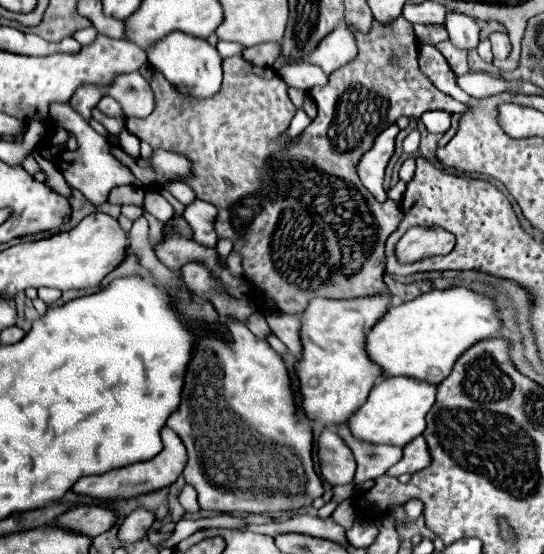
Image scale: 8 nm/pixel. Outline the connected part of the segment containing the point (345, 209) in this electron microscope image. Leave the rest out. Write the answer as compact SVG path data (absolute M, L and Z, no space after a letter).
M399 17L393 23L393 29L389 29L389 25L377 25L377 21L373 23L373 29L365 35L365 33L357 33L357 47L359 47L359 55L353 59L353 63L343 65L341 69L333 71L329 75L329 83L325 87L313 87L309 93L313 97L313 101L317 103L317 117L311 121L311 125L297 137L285 137L283 133L289 129L289 121L293 119L293 107L291 101L287 97L287 83L281 79L281 75L275 69L269 67L255 67L251 63L247 63L241 57L229 57L223 59L223 83L219 93L215 93L209 99L193 99L193 97L185 97L181 95L165 77L163 73L159 73L157 69L153 71L151 77L151 89L155 93L155 101L157 107L155 111L145 117L145 119L137 119L137 117L129 117L127 119L127 129L137 135L139 139L147 141L153 149L167 149L167 151L175 151L181 153L185 157L189 157L193 161L193 169L195 169L195 177L191 177L187 183L193 187L193 191L197 193L199 199L205 199L207 203L215 205L219 211L219 217L215 221L215 231L219 237L231 239L233 241L233 249L237 253L243 255L243 271L245 277L257 287L257 291L263 291L267 295L271 295L279 309L285 313L303 313L307 309L307 303L313 297L327 297L327 299L353 299L353 297L365 297L365 295L377 295L377 293L385 293L385 283L383 283L383 273L385 273L385 241L389 237L389 233L393 233L393 229L397 229L399 221L401 221L401 209L399 205L391 205L391 201L379 203L371 197L371 193L363 187L363 183L359 181L357 175L357 163L361 161L361 157L371 149L377 133L385 131L389 125L393 125L399 117L409 117L409 119L419 119L423 113L427 111L449 111L449 113L465 113L469 107L465 103L459 103L457 99L445 95L443 91L439 91L419 69L417 65L417 41L415 41L415 33L409 21L405 21L405 17Z

